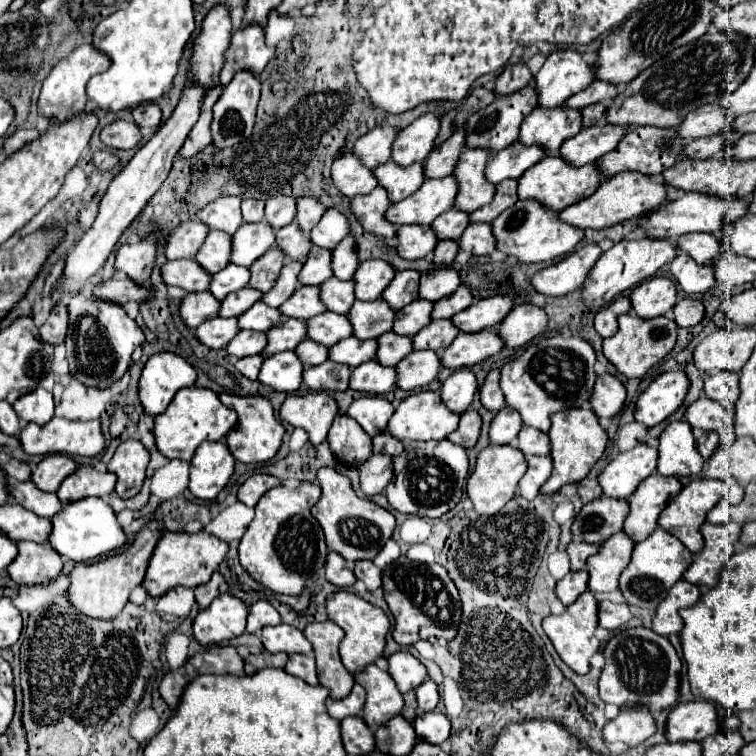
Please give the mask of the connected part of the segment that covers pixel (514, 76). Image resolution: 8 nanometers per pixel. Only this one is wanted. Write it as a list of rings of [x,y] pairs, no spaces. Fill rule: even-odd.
[[[524,62],[506,66],[504,72],[502,72],[502,74],[498,76],[498,80],[496,80],[494,92],[496,92],[496,94],[512,94],[512,92],[520,90],[522,86],[530,84],[532,78],[534,78],[534,76],[532,76],[530,68],[528,68]]]

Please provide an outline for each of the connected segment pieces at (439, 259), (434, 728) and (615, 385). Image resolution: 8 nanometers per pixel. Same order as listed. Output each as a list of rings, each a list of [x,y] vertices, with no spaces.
[[[440,240],[436,250],[434,250],[434,264],[436,266],[448,266],[454,262],[458,252],[460,252],[458,240]]]
[[[418,712],[412,722],[420,740],[430,744],[442,744],[450,736],[450,720],[436,712]]]
[[[604,372],[596,378],[590,404],[600,418],[610,420],[612,416],[616,416],[622,410],[624,400],[626,400],[626,388],[616,376]]]

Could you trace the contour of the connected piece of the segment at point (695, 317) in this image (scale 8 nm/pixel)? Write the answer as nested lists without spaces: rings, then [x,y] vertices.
[[[682,298],[672,312],[674,312],[676,324],[682,328],[688,328],[688,326],[696,326],[704,318],[704,304],[700,300]]]

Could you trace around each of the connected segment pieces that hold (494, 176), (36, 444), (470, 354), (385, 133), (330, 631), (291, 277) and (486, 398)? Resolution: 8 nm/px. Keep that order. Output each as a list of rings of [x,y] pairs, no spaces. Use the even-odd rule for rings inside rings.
[[[514,142],[506,150],[492,154],[486,166],[486,178],[492,184],[500,184],[506,178],[520,178],[530,166],[540,162],[546,156],[542,146],[524,146],[522,142]]]
[[[52,418],[48,424],[38,426],[30,422],[20,432],[20,444],[22,450],[30,456],[48,456],[48,454],[66,454],[66,456],[86,456],[92,458],[102,452],[104,448],[104,436],[100,430],[100,420],[88,420],[88,422],[74,422],[66,418]]]
[[[480,330],[474,334],[458,334],[454,342],[444,350],[442,362],[446,368],[458,370],[466,366],[474,366],[484,358],[498,354],[504,348],[502,336],[496,330]]]
[[[378,126],[358,138],[354,152],[362,158],[362,162],[370,168],[378,168],[380,164],[392,158],[392,144],[400,134],[398,128],[392,126]]]
[[[332,620],[320,622],[320,624],[308,624],[304,630],[304,636],[310,640],[316,656],[316,670],[318,680],[324,688],[330,690],[330,698],[338,700],[350,694],[354,686],[352,674],[342,666],[338,644],[344,636],[344,630],[336,626]]]
[[[286,260],[278,282],[274,284],[274,288],[272,288],[270,292],[266,292],[266,294],[262,296],[262,300],[264,300],[268,306],[280,308],[280,306],[294,294],[294,290],[298,288],[298,274],[300,274],[300,270],[302,270],[302,262]]]
[[[490,370],[482,388],[480,388],[480,402],[484,408],[492,410],[492,412],[498,412],[506,402],[504,402],[504,394],[498,386],[498,376],[500,372],[498,370]]]

